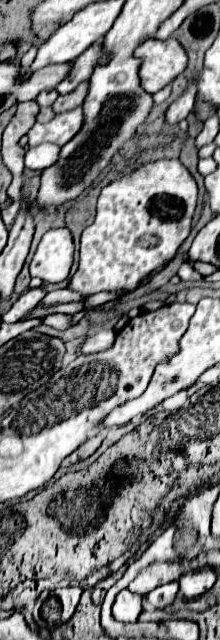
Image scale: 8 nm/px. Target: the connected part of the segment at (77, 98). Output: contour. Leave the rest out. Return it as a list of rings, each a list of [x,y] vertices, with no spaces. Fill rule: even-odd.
[[[87,81],[83,85],[79,85],[75,91],[67,93],[67,95],[59,95],[57,101],[53,103],[53,111],[59,115],[59,113],[65,113],[65,111],[71,111],[75,107],[79,107],[83,103],[87,95]]]

